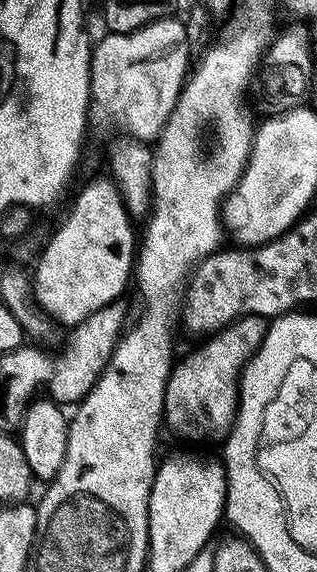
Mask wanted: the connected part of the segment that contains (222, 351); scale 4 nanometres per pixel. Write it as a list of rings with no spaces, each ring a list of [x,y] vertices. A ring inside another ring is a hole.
[[[240,316],[225,325],[219,332],[212,333],[202,348],[194,350],[190,356],[185,356],[172,365],[169,381],[165,387],[165,414],[163,424],[170,428],[181,440],[218,440],[224,441],[233,425],[237,423],[237,409],[239,407],[239,389],[241,386],[241,372],[246,362],[252,358],[261,339],[265,336],[267,320],[264,316]]]

